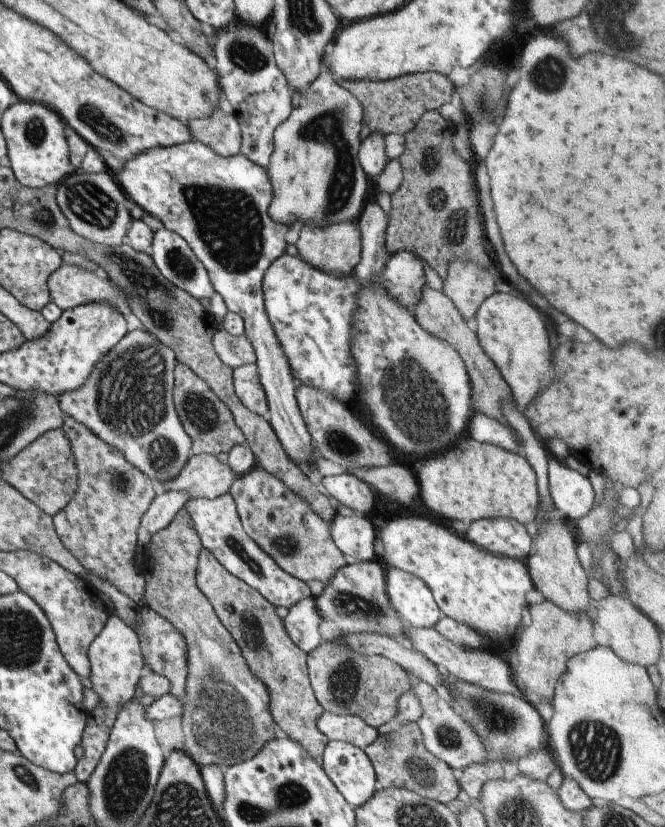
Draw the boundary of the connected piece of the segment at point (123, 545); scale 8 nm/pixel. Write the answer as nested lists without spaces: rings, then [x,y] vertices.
[[[65,415],[61,430],[65,433],[70,444],[70,450],[74,456],[76,466],[76,491],[69,502],[52,516],[52,525],[57,538],[62,542],[67,552],[82,564],[87,573],[90,573],[102,581],[114,585],[115,590],[129,597],[137,608],[146,607],[144,601],[144,580],[137,572],[136,566],[132,565],[134,553],[137,552],[136,528],[141,515],[147,510],[156,493],[156,486],[152,480],[140,470],[125,460],[125,457],[112,446],[95,436],[86,426],[74,421]]]

